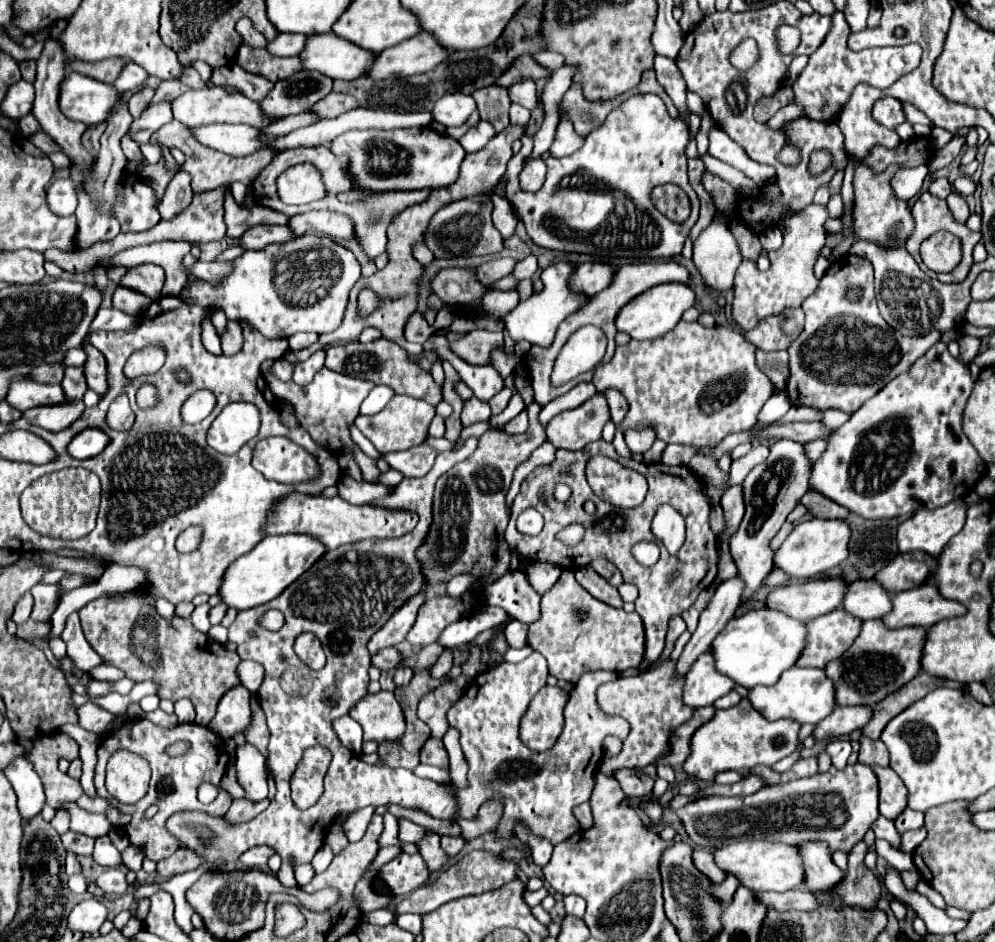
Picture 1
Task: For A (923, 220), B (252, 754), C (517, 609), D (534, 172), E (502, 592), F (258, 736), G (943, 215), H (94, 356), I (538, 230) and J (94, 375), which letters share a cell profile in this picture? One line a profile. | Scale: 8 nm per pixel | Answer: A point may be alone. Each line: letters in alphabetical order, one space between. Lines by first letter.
A G
B
C E
D
F
H J
I

